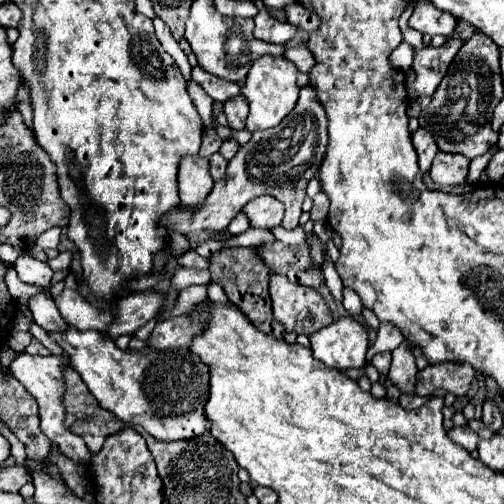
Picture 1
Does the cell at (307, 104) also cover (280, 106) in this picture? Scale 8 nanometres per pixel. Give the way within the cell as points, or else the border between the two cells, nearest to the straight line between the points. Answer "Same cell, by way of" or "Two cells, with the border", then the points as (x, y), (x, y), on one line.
Two cells, with the border (252, 133), (278, 126), (297, 105), (300, 89)

